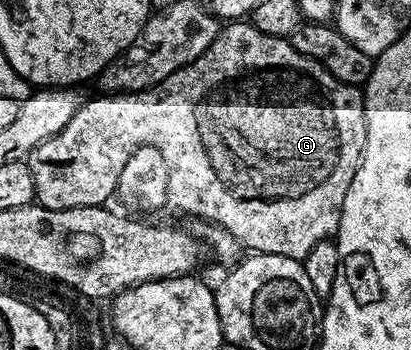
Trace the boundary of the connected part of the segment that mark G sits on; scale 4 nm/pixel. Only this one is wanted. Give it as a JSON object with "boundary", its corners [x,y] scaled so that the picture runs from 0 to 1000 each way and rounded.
{"boundary":[[[562,60],[535,86],[533,103],[504,131],[489,163],[472,169],[460,186],[431,197],[411,220],[401,220],[377,249],[355,249],[348,260],[316,266],[241,266],[234,283],[195,291],[187,323],[178,323],[178,346],[148,369],[129,391],[100,403],[78,426],[63,466],[80,494],[85,566],[92,589],[119,597],[187,597],[190,591],[248,591],[260,566],[282,554],[282,534],[304,466],[343,417],[377,417],[401,449],[409,474],[411,529],[406,577],[421,594],[448,603],[455,614],[477,614],[506,640],[543,649],[579,683],[594,709],[635,729],[681,729],[735,746],[762,711],[762,700],[788,691],[825,657],[830,609],[839,586],[839,551],[849,551],[849,529],[859,529],[859,494],[869,494],[873,463],[883,454],[888,426],[888,311],[883,309],[883,260],[847,237],[820,231],[771,174],[723,151],[698,111],[676,111],[655,94],[635,94],[608,63]]]}

